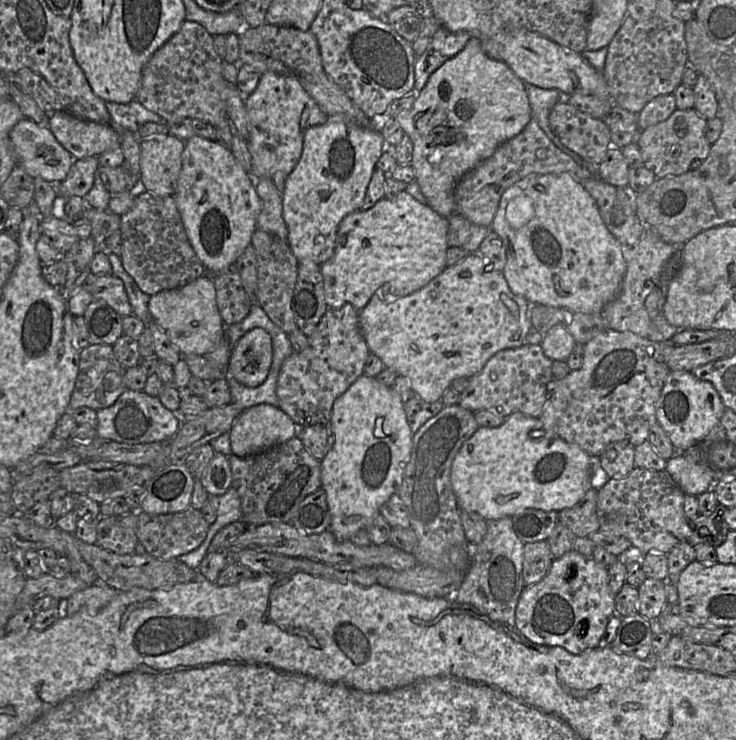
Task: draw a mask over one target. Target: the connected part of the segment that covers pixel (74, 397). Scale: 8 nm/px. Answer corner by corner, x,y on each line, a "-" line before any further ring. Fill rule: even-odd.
90,345
80,350
78,375
70,398
69,410
88,407
98,411
112,406
126,390
125,371
114,355
113,345

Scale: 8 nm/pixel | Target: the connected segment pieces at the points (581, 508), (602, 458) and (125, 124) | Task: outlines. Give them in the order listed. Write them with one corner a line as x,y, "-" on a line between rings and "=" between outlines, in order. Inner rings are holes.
590,488
577,504
558,511
558,522
576,537
587,537
590,533
599,531
596,503
597,490
=
628,442
610,443
598,456
601,468
610,478
620,479
634,468
635,446
=
135,99
125,104
116,102
105,103
111,117
112,125
119,130
129,130
137,134
139,127
146,122
164,122
162,117
149,111

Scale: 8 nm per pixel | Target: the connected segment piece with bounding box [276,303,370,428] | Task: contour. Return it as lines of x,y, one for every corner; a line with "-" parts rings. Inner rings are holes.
346,303
338,309
330,309
321,318
314,332
308,336
309,346
300,353
292,353
282,364
277,379
278,407
287,414
298,428
321,424
328,425
334,401
341,396
360,376
370,354
359,324
359,312

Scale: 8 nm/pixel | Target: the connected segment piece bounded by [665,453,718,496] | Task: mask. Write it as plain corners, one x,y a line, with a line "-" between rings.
674,453
668,459
665,471
684,494
699,496
718,483
714,482
708,474
704,474
697,466
689,463
682,454

